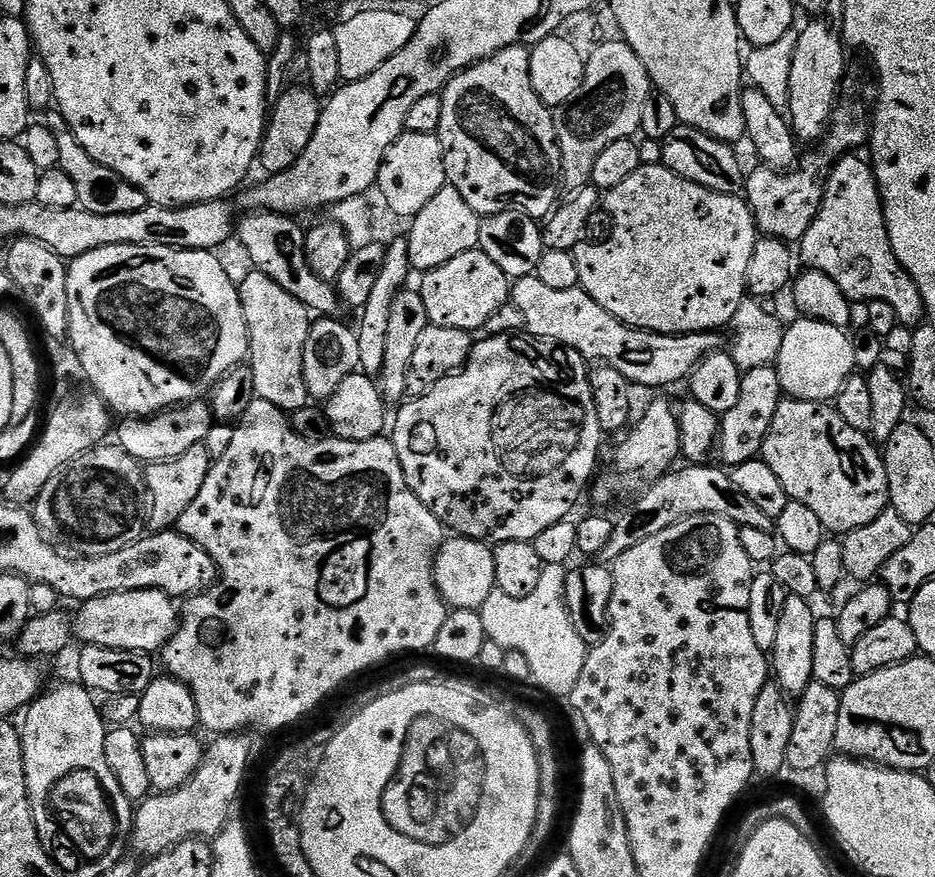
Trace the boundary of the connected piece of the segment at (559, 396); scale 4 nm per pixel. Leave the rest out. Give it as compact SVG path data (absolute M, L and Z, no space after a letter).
M527 334L485 335L483 339L477 339L473 343L472 353L468 355L468 361L460 371L442 378L442 382L434 385L426 395L409 399L397 407L401 408L394 412L394 419L390 424L390 439L396 447L398 462L406 474L406 486L414 490L418 502L422 502L422 506L426 506L430 514L434 514L444 523L445 529L451 530L457 536L469 536L471 540L480 540L489 546L506 542L531 542L538 538L538 534L542 534L542 530L554 526L554 522L569 519L573 515L572 507L593 483L592 471L595 470L596 459L600 456L602 433L598 422L598 410L594 410L594 398L590 390L590 368L584 356L578 354L578 350L568 348L564 344L555 344L553 340L539 340L537 336Z

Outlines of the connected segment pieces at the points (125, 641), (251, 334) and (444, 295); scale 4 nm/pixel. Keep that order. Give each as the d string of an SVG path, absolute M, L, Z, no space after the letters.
M158 588L106 594L83 601L74 612L74 636L81 645L117 648L127 652L156 654L163 649L178 627L178 604Z
M255 270L239 281L240 301L248 327L248 354L259 399L278 406L286 414L302 410L310 403L302 374L306 338L312 329L313 317L308 307L294 294L282 290L274 278Z
M482 251L458 254L442 266L423 273L424 280L418 285L422 302L426 302L428 323L434 326L450 326L450 330L466 330L476 334L483 329L486 318L494 314L510 300L510 278L498 270L495 262L490 262Z

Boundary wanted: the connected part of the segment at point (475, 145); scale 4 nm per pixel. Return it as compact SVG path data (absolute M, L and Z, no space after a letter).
M523 44L504 48L453 76L439 93L442 122L438 135L448 184L456 188L458 194L466 198L470 210L482 218L513 211L525 212L540 222L552 215L561 199L561 185L552 184L552 179L560 176L560 147L554 130L554 112L542 102L542 98L538 98L530 82L531 57L531 51Z

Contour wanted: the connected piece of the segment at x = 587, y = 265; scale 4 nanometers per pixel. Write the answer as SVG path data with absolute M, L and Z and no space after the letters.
M663 163L641 164L626 182L614 186L611 190L603 193L602 208L608 211L608 216L612 219L612 237L605 244L588 244L582 242L576 249L574 255L578 262L579 287L583 288L598 306L602 306L614 318L618 318L623 324L629 324L632 328L640 328L643 332L660 332L664 336L683 336L685 332L710 332L720 330L731 325L734 314L738 306L746 298L746 270L750 270L750 254L754 254L754 246L758 239L758 229L756 219L752 216L752 207L748 205L747 199L743 195L722 194L702 186L698 182L690 182L678 174L665 168Z

